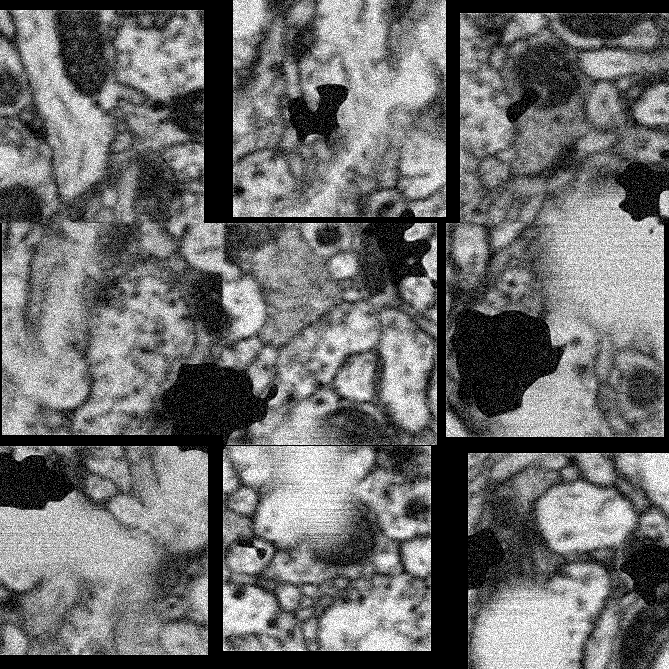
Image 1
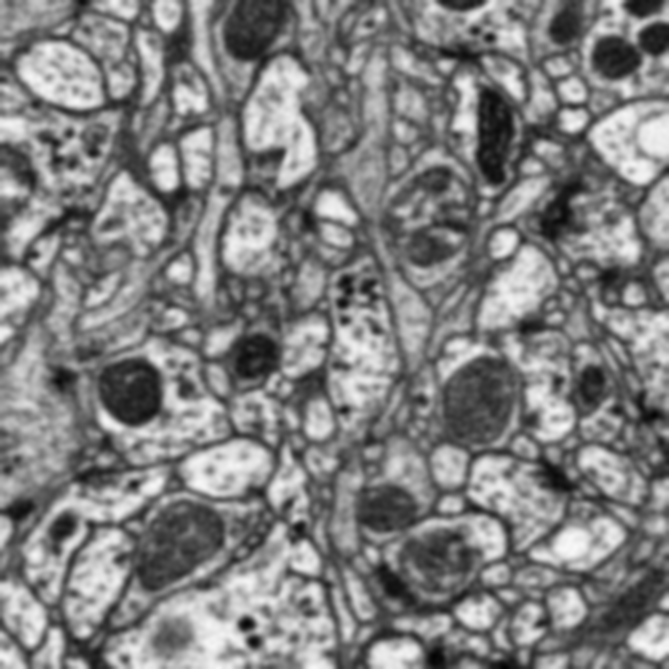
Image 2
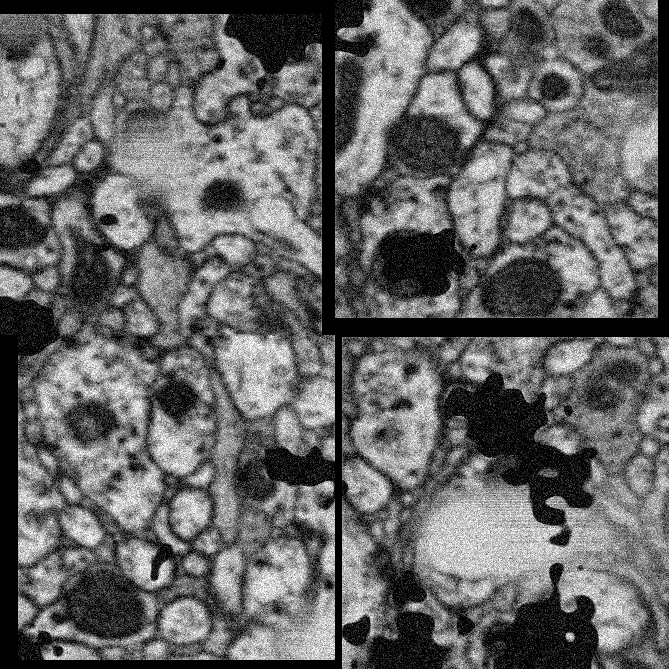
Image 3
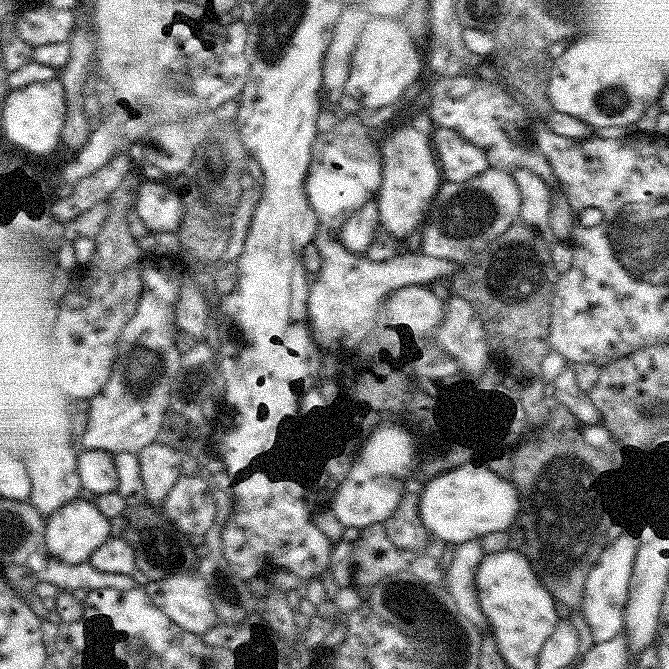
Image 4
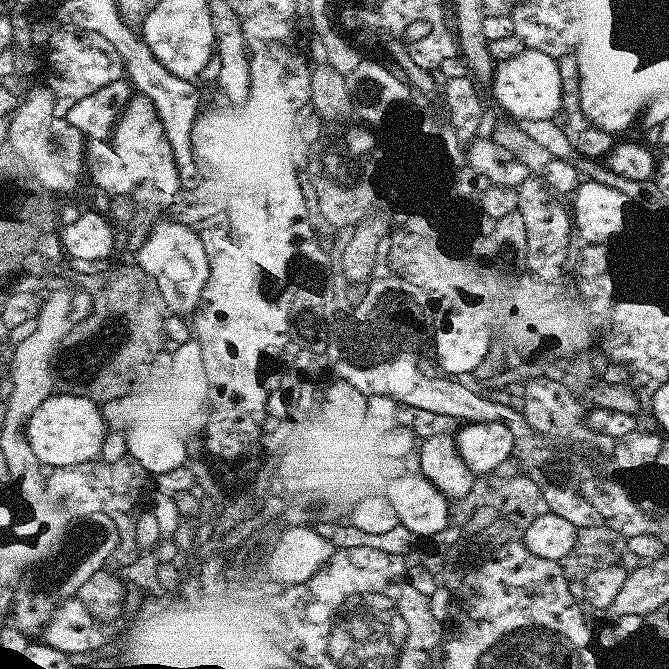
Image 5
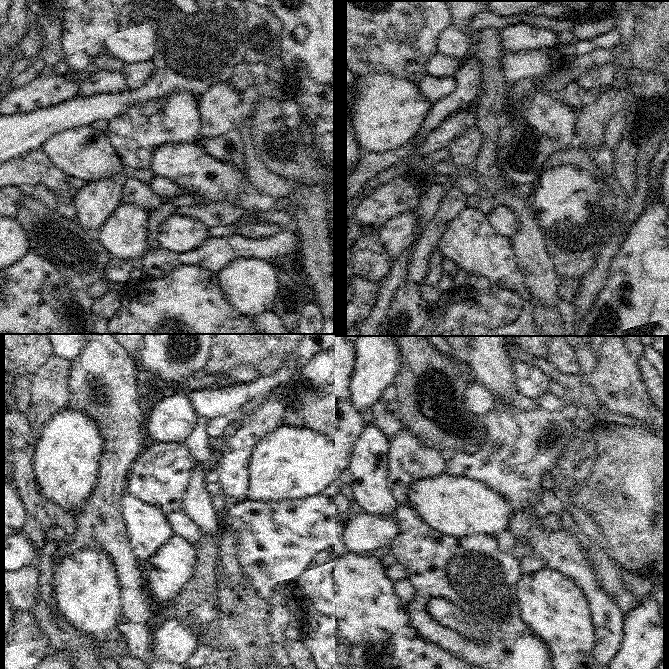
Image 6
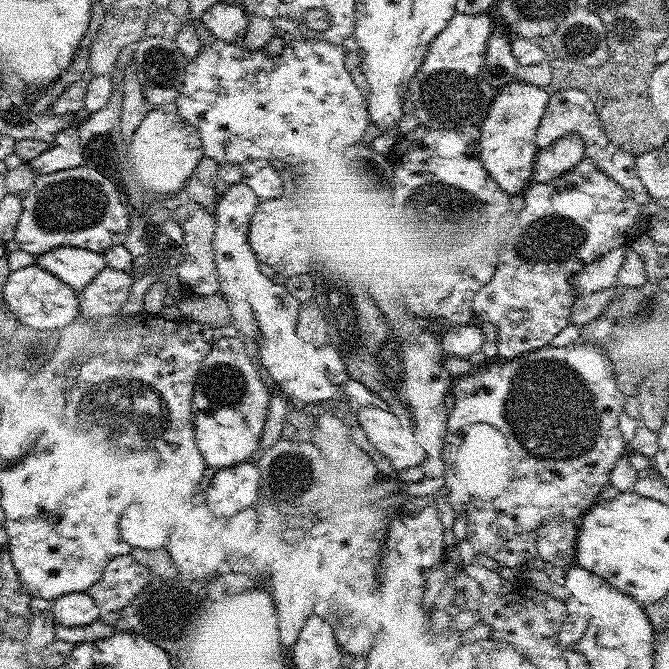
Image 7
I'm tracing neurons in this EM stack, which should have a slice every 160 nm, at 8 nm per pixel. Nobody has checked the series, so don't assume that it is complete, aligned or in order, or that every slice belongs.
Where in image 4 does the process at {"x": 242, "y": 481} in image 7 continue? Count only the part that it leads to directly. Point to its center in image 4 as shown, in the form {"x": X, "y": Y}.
{"x": 98, "y": 469}

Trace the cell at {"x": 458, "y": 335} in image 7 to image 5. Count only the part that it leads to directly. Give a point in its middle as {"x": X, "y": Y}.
{"x": 92, "y": 237}

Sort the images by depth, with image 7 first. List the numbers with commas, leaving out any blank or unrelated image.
7, 3, 1, 4, 5, 6, 2

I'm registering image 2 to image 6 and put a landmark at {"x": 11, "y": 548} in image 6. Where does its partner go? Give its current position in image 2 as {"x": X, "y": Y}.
{"x": 323, "y": 218}

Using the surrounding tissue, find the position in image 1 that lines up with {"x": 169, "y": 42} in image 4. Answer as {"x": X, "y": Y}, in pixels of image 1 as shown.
{"x": 188, "y": 51}

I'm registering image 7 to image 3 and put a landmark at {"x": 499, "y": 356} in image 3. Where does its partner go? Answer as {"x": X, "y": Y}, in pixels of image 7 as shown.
{"x": 514, "y": 290}

